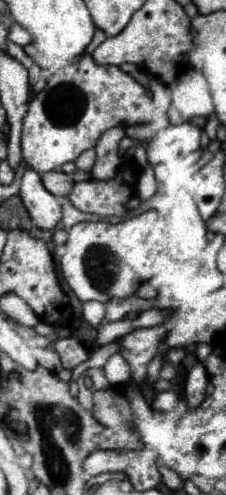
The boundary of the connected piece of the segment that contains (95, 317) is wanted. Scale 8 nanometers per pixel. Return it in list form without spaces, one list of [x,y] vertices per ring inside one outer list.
[[[86,301],[82,307],[82,317],[84,321],[88,321],[90,325],[98,327],[104,321],[104,303],[98,301]]]

